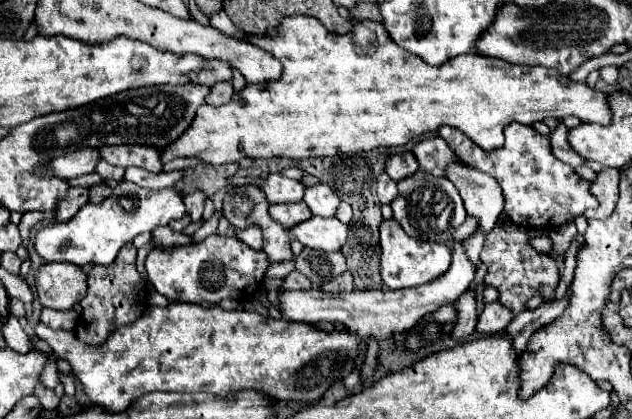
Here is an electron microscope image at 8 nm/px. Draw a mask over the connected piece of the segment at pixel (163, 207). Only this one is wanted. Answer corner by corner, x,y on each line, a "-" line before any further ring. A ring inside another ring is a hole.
119,182
111,198
101,204
85,204
71,220
43,226
33,236
33,250
45,262
71,262
71,264
111,264
119,248
131,242
141,232
153,232
159,226
167,226
185,214
183,196
175,188
145,190

